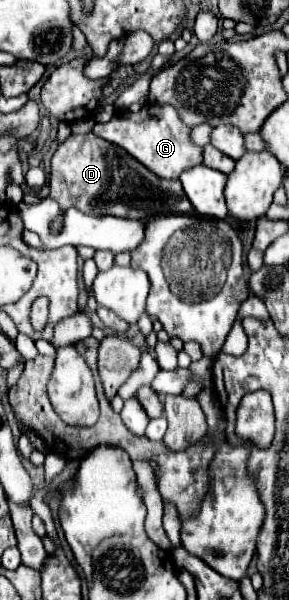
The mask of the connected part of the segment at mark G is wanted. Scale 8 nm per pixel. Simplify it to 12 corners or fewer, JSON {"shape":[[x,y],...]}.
{"shape":[[174,106],[118,112],[92,130],[162,178],[202,162]]}

